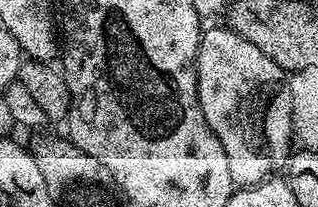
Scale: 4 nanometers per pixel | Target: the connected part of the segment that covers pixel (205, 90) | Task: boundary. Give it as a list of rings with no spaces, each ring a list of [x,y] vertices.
[[[225,25],[215,30],[203,29],[198,45],[198,99],[208,120],[208,128],[220,140],[224,156],[228,156],[228,172],[232,172],[235,187],[258,186],[267,178],[275,177],[285,167],[292,153],[292,102],[289,99],[287,71],[282,70],[256,44],[248,44],[235,30]]]

